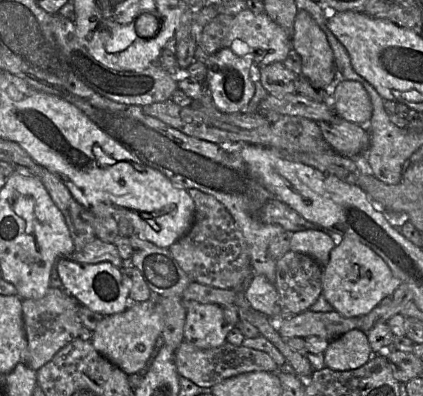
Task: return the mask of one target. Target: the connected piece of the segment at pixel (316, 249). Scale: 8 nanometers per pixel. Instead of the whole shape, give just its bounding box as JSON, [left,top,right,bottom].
[290,230,335,267]

